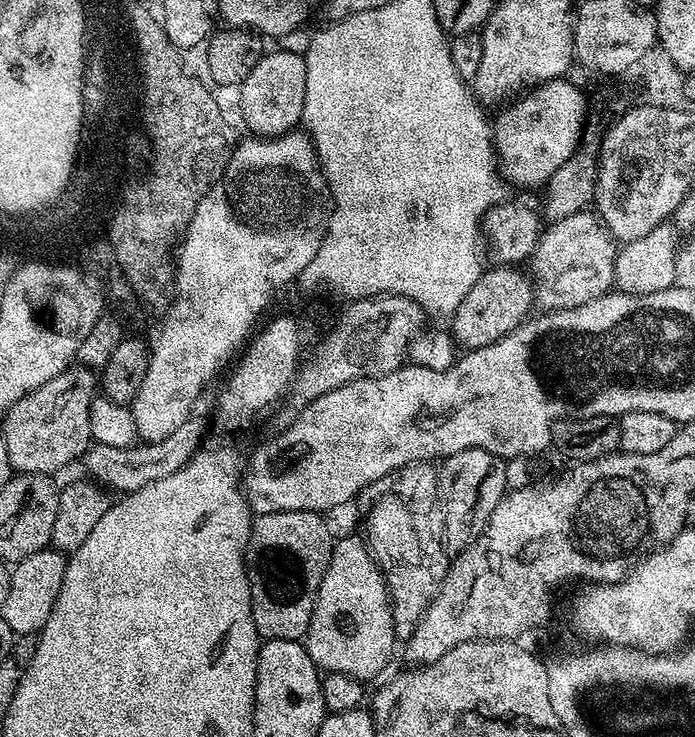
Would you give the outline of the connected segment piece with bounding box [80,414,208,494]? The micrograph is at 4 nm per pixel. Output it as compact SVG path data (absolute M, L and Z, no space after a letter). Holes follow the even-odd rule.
M199 414L188 416L169 437L151 441L145 444L135 444L128 447L108 446L93 443L82 455L80 462L87 472L94 476L95 481L114 487L127 494L137 492L146 485L153 484L166 478L169 473L176 473L187 464L188 457L192 457L203 445L208 424ZM110 485L110 486L109 486Z

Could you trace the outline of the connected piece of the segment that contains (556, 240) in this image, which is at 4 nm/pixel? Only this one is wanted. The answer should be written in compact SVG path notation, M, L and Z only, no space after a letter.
M595 211L570 214L570 218L551 221L530 257L530 275L536 290L535 303L544 310L577 308L613 291L616 279L617 241Z

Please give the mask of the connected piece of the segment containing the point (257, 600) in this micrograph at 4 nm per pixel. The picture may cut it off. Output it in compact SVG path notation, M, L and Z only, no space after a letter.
M271 512L253 519L252 533L248 535L243 554L244 566L248 569L252 617L261 637L269 640L305 639L316 591L319 590L324 571L330 562L334 543L334 536L328 533L328 524L324 520L327 519L318 512Z

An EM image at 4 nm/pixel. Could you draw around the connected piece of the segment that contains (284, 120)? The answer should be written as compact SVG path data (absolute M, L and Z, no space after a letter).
M272 52L261 56L258 66L238 85L240 112L248 123L249 133L260 138L285 136L304 119L306 106L306 62L296 52Z

